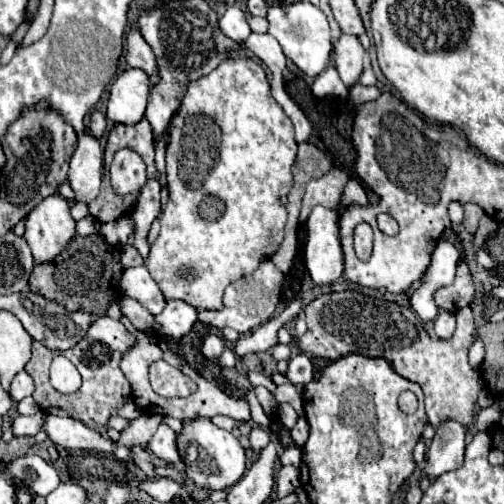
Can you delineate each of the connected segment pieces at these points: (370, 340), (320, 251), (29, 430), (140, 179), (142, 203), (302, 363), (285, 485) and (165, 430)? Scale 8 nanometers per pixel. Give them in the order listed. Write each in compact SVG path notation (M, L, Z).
M357 291L321 295L305 307L305 319L309 329L303 337L297 339L297 345L313 357L325 357L331 361L341 359L351 351L365 357L383 357L393 365L393 369L401 377L421 385L421 389L425 391L425 409L431 425L439 425L447 419L457 419L463 427L471 429L475 423L477 395L481 391L475 369L467 361L467 351L473 343L475 333L471 307L457 311L455 335L447 341L437 343L421 327L421 321L411 307L405 307L403 313L403 307L397 307L399 311L393 311L385 305L389 303L379 299L371 301L369 297L363 297Z
M317 205L307 217L305 257L313 283L333 285L343 275L343 249L339 245L339 217L333 209Z
M37 413L37 415L31 415L31 417L25 417L25 415L19 415L13 419L13 425L11 425L11 431L15 437L21 437L21 435L35 435L39 429L41 429L41 417L43 413Z
M119 151L111 163L111 183L117 195L139 191L147 181L145 163L135 151Z
M149 179L147 185L141 191L141 197L135 205L133 211L133 223L135 223L135 235L131 239L131 243L135 245L135 249L141 253L143 259L147 259L149 253L149 245L147 245L147 233L151 223L159 217L161 213L161 205L159 205L159 191L161 185L157 179Z
M303 353L291 357L285 377L287 377L293 385L307 385L307 383L313 379L311 359L309 359L307 355L303 355Z
M281 467L277 475L277 497L282 499L289 495L295 487L299 487L299 471L295 467Z
M161 423L155 431L155 435L149 441L149 449L167 463L179 463L179 451L177 451L177 431L173 431L169 425Z

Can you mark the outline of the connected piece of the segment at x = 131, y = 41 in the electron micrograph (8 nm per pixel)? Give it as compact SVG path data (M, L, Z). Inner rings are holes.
M129 29L125 35L125 41L127 41L127 53L125 53L127 65L139 67L151 79L155 79L155 55L153 55L151 47L145 43L145 39L141 37L139 29Z

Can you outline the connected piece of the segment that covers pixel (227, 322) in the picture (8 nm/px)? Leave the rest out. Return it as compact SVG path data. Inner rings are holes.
M271 259L261 261L259 269L253 275L247 275L241 281L235 281L225 289L223 309L217 309L217 311L201 309L199 311L199 321L207 323L207 325L213 325L213 327L221 327L221 329L231 327L237 333L249 333L251 329L267 323L273 317L275 307L279 303L279 295L281 295L281 285L283 285L281 269L275 263L271 263Z

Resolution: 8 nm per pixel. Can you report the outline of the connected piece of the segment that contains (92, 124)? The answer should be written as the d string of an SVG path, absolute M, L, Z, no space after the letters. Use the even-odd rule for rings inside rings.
M93 111L91 113L91 119L89 119L89 133L95 137L95 139L101 139L103 133L107 129L107 119L101 111Z

